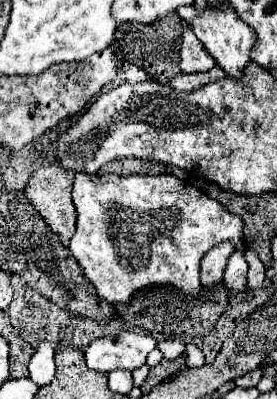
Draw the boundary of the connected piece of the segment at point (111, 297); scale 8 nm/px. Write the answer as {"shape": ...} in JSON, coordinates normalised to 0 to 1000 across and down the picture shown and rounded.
{"shape":[[[271,436],[264,451],[264,496],[278,521],[278,576],[256,596],[256,637],[278,647],[321,707],[343,717],[350,742],[386,762],[451,762],[473,757],[480,742],[538,717],[632,717],[653,732],[740,752],[762,732],[718,702],[726,692],[726,642],[740,632],[812,602],[856,612],[877,627],[877,556],[863,541],[834,536],[783,501],[762,501],[733,476],[697,466],[690,456],[646,451],[625,436],[581,441],[314,441]]]}

